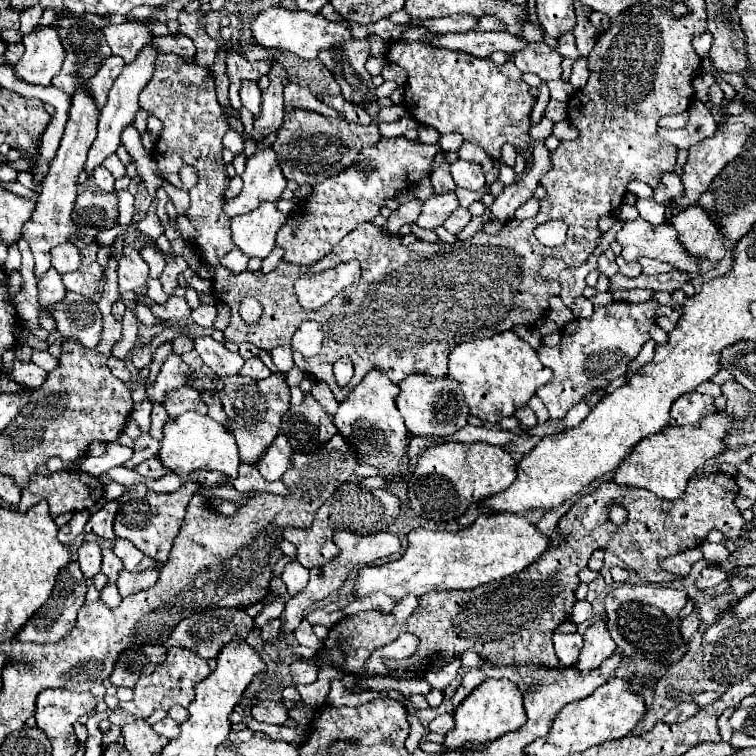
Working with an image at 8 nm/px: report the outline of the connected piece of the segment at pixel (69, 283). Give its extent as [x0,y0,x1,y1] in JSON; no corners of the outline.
[62,261,103,296]

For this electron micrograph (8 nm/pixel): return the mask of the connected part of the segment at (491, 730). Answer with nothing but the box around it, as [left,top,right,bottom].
[444,680,526,750]

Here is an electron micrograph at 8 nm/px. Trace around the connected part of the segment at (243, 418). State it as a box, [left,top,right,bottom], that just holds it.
[218,372,290,464]

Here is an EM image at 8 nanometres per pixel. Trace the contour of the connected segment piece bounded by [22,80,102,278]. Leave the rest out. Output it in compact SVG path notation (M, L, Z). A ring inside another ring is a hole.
M82 80L76 92L72 94L66 130L56 150L56 156L50 162L50 172L42 180L34 216L30 216L30 220L22 228L22 238L28 240L36 260L36 278L42 278L42 274L50 268L50 250L62 242L68 242L68 238L76 234L76 224L70 218L78 194L76 180L78 180L78 172L84 168L88 148L94 142L94 124L98 124L98 112L102 112L102 108L98 108L98 104L90 100L90 92L86 92L86 80Z

